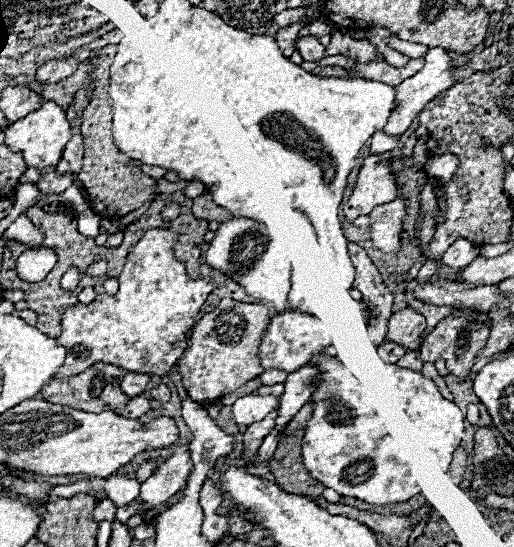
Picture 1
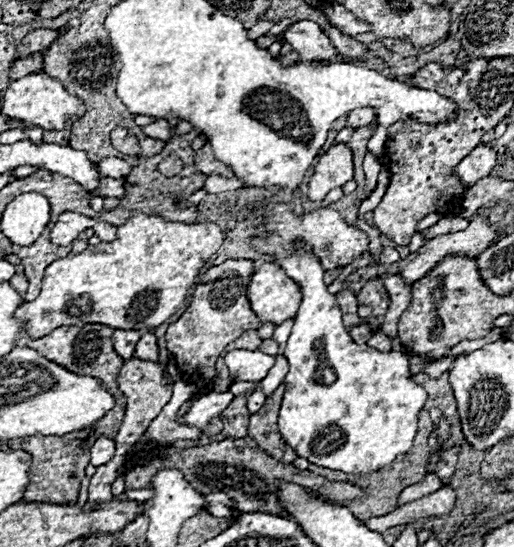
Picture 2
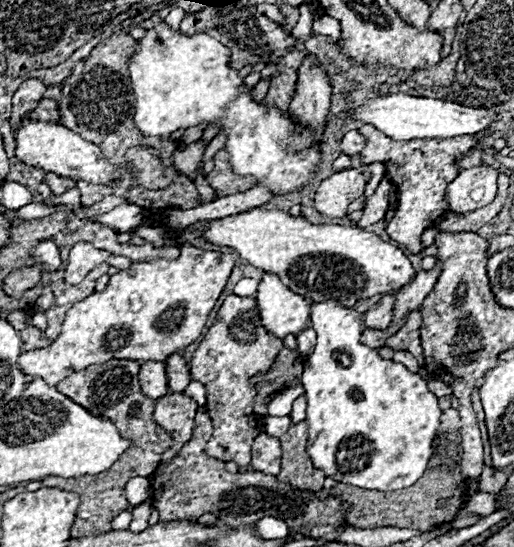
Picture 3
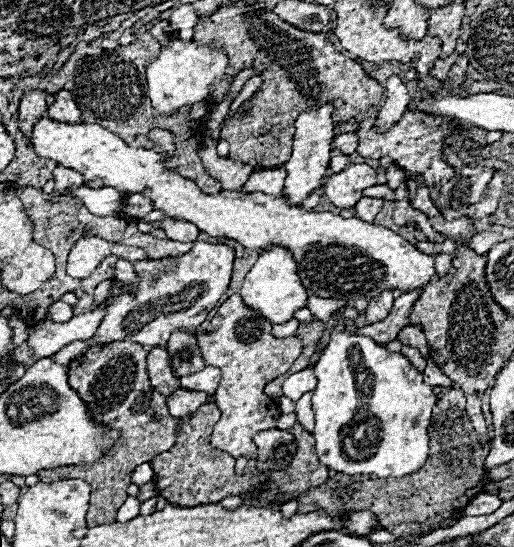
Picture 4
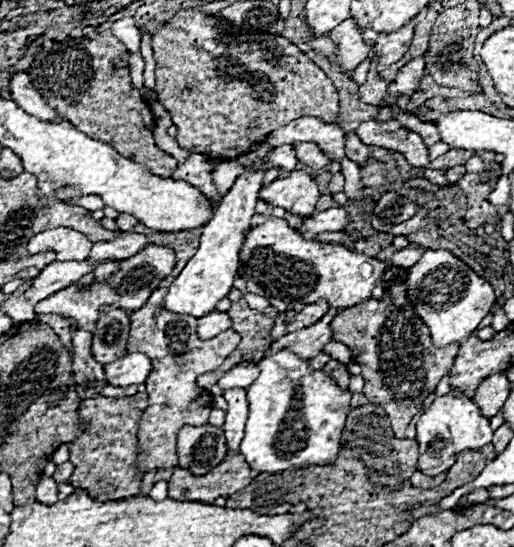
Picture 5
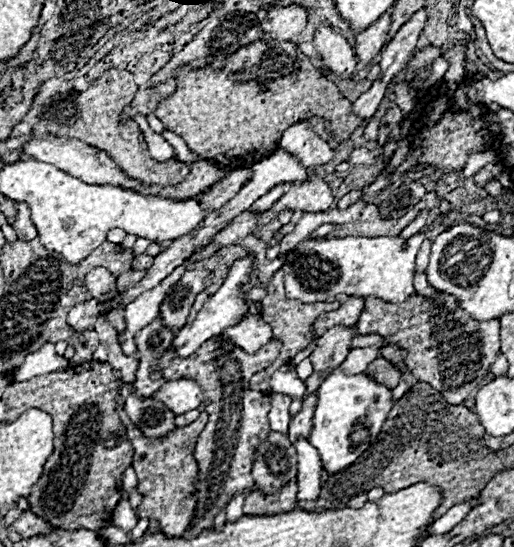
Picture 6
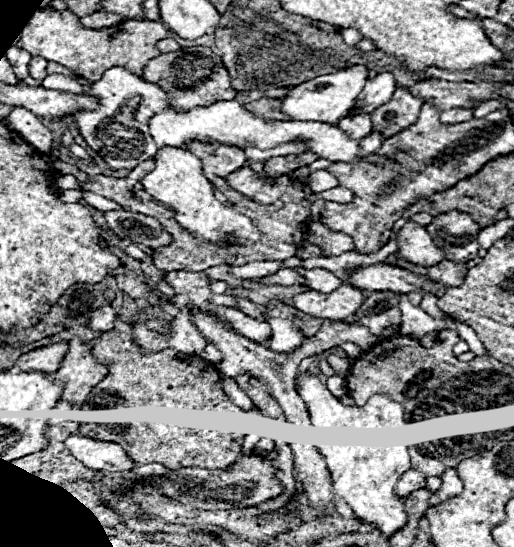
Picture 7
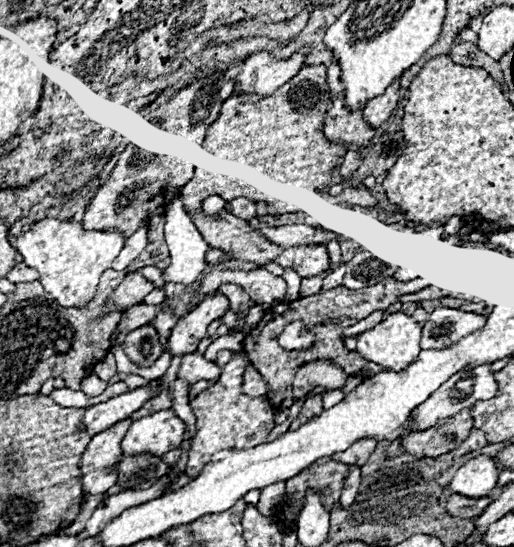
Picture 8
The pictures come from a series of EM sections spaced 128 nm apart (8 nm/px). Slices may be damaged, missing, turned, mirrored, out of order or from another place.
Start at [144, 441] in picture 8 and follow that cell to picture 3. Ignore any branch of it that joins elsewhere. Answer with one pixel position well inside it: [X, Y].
[196, 391]

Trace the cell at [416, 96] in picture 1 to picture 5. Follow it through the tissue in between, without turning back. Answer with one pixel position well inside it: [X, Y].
[284, 158]

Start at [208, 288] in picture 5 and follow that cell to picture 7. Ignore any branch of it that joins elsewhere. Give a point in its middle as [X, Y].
[382, 276]

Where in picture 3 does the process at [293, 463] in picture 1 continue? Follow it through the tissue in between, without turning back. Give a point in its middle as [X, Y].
[299, 473]

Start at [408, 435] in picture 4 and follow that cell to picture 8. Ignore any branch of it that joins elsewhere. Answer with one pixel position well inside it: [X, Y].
[313, 524]

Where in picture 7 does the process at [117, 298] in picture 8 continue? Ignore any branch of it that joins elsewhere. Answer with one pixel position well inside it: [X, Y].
[341, 366]

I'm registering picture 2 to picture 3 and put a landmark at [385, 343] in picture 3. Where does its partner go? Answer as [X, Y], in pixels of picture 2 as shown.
[362, 330]

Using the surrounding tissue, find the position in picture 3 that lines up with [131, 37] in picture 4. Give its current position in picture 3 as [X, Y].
[123, 50]

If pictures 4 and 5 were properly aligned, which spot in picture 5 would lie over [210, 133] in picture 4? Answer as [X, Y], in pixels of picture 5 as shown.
[158, 122]

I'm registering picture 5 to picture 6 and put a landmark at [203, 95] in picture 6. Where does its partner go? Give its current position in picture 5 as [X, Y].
[206, 84]

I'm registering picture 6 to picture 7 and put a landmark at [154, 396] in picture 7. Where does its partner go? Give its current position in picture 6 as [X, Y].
[259, 108]

